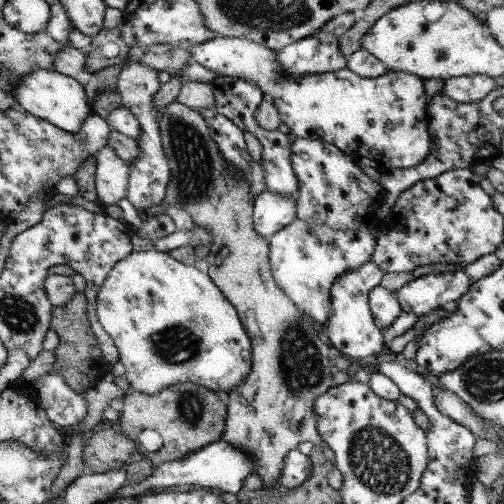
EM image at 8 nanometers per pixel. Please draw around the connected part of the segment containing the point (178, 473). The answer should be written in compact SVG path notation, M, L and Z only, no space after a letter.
M221 438L182 459L157 463L154 467L155 472L151 476L135 484L125 482L114 496L137 497L146 490L159 490L159 488L169 488L169 486L199 486L205 489L231 492L235 495L242 488L243 480L254 472L255 462L256 460L251 455L244 453L240 448L232 447Z

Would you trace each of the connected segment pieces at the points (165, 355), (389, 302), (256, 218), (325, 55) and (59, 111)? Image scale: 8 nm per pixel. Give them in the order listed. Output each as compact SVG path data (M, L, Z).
M155 248L145 251L132 250L125 258L118 260L111 267L105 280L97 290L94 311L96 312L96 317L101 328L103 328L107 336L112 340L118 352L118 361L123 365L125 378L128 382L128 392L137 391L146 395L154 395L174 384L188 382L204 386L224 397L233 387L241 384L245 375L249 372L250 342L237 316L237 311L231 306L231 303L223 294L221 294L216 284L213 284L207 273L199 271L194 265L186 265L176 261L174 258L171 258L170 253L162 253L155 250Z
M377 285L368 294L369 311L373 315L375 326L380 331L388 328L400 316L401 307L397 301L396 292Z
M270 190L261 191L252 204L254 231L268 239L296 218L296 200Z
M321 28L313 35L297 40L293 44L284 46L274 52L276 61L280 64L284 75L305 76L321 73L332 73L346 68L347 57L343 56L338 45L338 37L330 32L323 32Z
M37 69L13 87L12 95L20 110L42 118L68 133L77 132L85 117L91 112L82 86L75 79L63 76L53 69Z

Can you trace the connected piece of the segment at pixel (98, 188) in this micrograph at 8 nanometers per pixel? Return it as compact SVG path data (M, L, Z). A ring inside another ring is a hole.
M105 146L94 154L94 189L100 206L117 204L126 194L129 164Z

